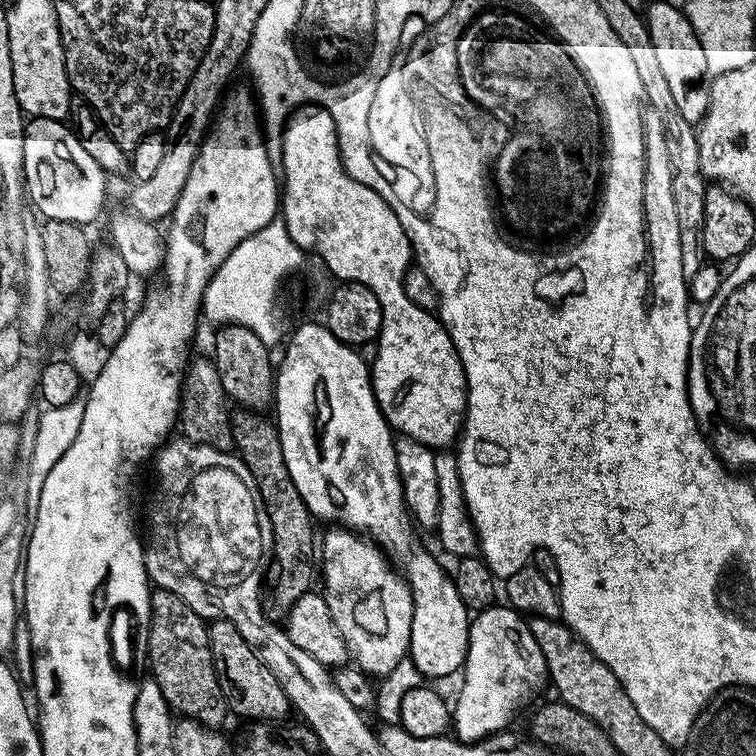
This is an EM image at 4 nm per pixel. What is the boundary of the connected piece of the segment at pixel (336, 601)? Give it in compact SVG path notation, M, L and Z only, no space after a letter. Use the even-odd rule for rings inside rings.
M332 526L327 529L329 532L325 534L324 541L321 539L318 544L319 559L324 559L324 588L322 587L322 595L326 606L330 606L330 618L334 618L334 626L338 630L338 634L343 638L344 644L348 647L348 654L351 663L355 667L360 668L368 673L369 677L388 676L400 664L400 659L408 656L408 643L410 642L410 626L412 625L412 592L408 588L403 575L394 567L391 560L384 554L383 548L371 539L365 538L361 533L343 526Z

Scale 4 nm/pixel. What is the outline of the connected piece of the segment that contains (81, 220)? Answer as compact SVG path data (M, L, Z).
M29 119L24 126L24 146L26 196L36 203L41 217L88 226L104 208L106 173L86 154L71 127L59 120Z

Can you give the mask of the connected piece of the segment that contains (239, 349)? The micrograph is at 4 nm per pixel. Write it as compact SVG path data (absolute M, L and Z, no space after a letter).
M226 324L217 327L215 331L216 341L212 344L210 359L216 364L218 374L222 378L224 393L229 401L244 410L264 410L267 404L269 407L274 400L274 356L272 360L271 354L268 353L271 352L269 345L264 344L262 338L258 338L258 334L254 334L246 326Z

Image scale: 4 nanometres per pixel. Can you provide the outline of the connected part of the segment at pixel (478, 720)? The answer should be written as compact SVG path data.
M511 606L481 608L468 626L468 653L464 659L460 693L452 708L454 736L473 744L495 732L503 732L508 724L549 683L546 658L538 650L538 642L528 629L528 620Z

